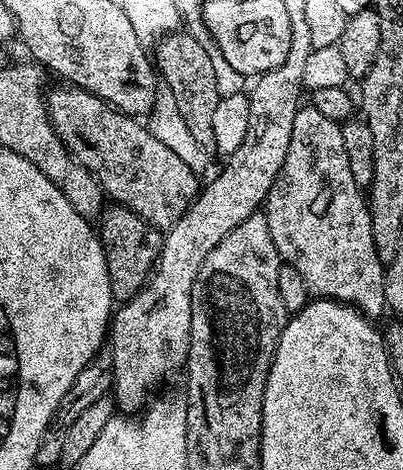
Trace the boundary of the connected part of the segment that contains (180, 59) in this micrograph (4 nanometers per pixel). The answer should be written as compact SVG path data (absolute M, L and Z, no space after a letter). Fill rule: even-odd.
M187 32L171 33L169 36L162 37L161 40L157 41L156 48L158 48L158 56L156 52L157 75L162 80L163 78L166 79L165 87L176 99L176 106L179 107L180 114L183 115L184 122L187 123L192 138L196 139L196 142L199 142L200 146L204 146L207 151L213 151L215 149L215 134L212 129L212 117L216 112L216 106L219 105L222 95L217 90L209 55L202 44L198 43Z

